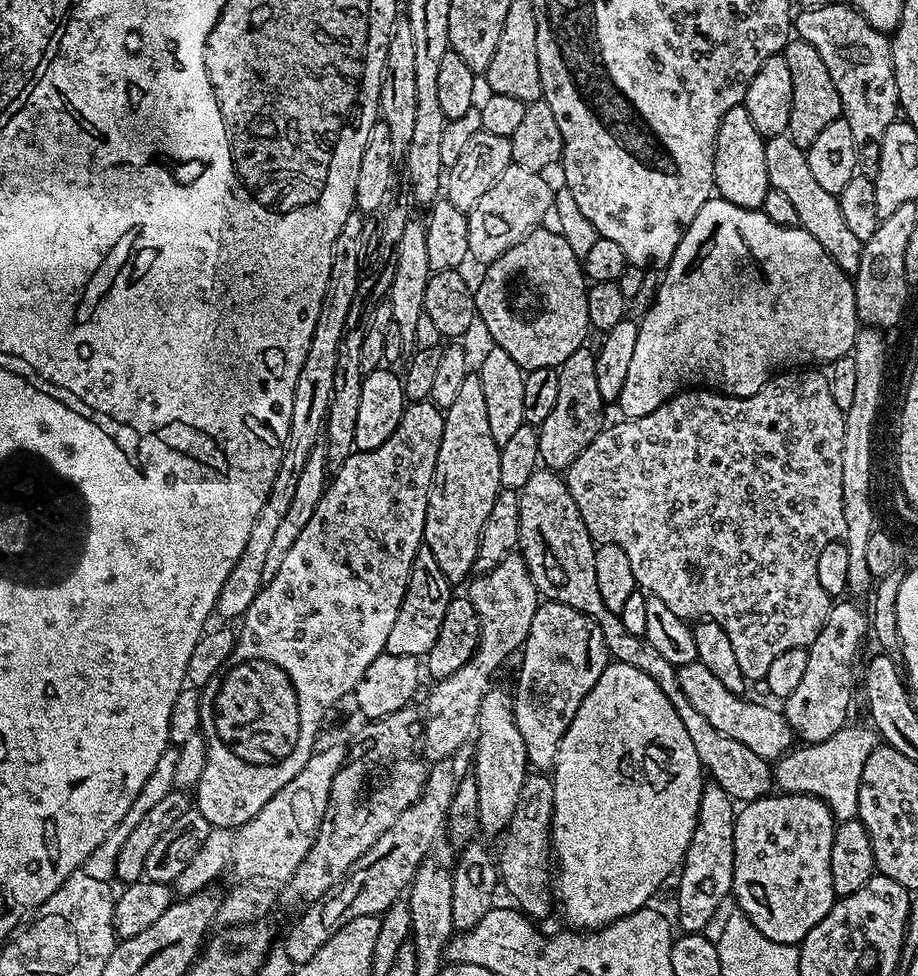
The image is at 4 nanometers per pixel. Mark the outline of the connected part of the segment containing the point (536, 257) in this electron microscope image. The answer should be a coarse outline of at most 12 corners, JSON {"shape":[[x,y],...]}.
{"shape":[[533,230],[474,288],[525,370],[585,347],[588,288],[559,231]]}

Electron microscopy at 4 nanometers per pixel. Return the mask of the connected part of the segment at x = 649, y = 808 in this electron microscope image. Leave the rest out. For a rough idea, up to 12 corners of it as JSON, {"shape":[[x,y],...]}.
{"shape":[[609,663],[560,743],[576,930],[684,863],[706,783],[670,698]]}

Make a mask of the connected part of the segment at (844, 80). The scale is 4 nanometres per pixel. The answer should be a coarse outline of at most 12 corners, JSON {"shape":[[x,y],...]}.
{"shape":[[834,2],[794,16],[861,149],[900,99],[889,37]]}

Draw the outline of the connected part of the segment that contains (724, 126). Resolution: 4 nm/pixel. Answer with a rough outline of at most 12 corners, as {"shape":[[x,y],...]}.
{"shape":[[726,110],[714,154],[719,199],[763,209],[765,137]]}

